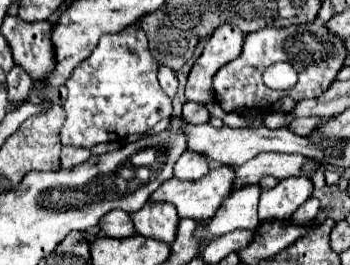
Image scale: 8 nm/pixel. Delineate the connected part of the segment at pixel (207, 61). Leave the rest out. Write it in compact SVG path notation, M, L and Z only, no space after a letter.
M220 25L208 39L202 55L196 59L188 83L186 83L186 99L196 103L208 103L214 99L212 77L216 71L228 61L236 59L242 53L244 33L232 25Z

